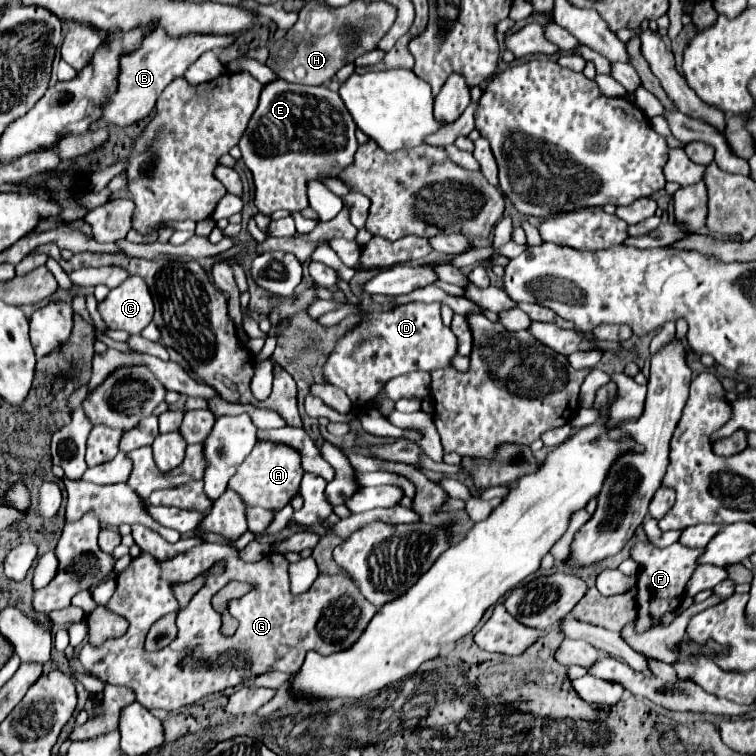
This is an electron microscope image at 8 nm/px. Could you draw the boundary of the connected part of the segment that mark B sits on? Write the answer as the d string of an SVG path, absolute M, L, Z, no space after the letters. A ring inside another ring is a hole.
M163 28L151 32L145 40L143 46L129 56L121 58L121 70L119 70L119 88L117 92L107 100L105 110L103 110L103 122L105 124L115 124L115 126L129 126L137 120L143 120L151 114L155 108L157 98L161 92L173 82L175 78L183 76L187 68L203 54L209 50L217 48L227 48L237 40L237 34L187 34L187 36L169 36Z

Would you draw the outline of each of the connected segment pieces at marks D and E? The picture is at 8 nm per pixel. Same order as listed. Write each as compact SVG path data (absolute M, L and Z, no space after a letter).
M409 302L385 312L373 312L361 318L353 330L337 340L333 352L323 366L323 380L347 392L355 410L377 406L383 418L389 418L395 406L391 400L381 398L383 386L401 374L415 370L431 372L435 368L447 368L449 360L455 356L457 338L451 328L441 322L441 304Z
M279 80L267 84L261 92L257 110L239 140L241 160L253 174L257 210L267 216L275 210L305 210L309 206L307 184L311 180L321 182L325 178L339 178L339 172L353 162L353 154L357 152L355 130L357 126L351 122L351 114L347 114L347 108L337 92L331 92L325 86L299 86Z

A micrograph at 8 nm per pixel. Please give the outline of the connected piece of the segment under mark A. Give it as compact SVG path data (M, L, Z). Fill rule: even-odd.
M259 442L251 454L243 460L243 464L237 468L233 478L229 480L229 490L239 494L239 498L245 502L245 506L259 506L271 512L279 512L289 504L289 500L299 492L303 468L299 452L293 450L287 444L275 444L275 442Z

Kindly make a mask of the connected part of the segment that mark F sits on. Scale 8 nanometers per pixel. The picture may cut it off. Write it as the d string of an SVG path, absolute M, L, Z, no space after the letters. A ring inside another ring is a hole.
M637 542L631 546L631 558L639 564L637 572L637 594L635 594L635 604L637 604L637 618L635 618L635 632L647 632L649 628L655 628L661 624L661 618L665 614L675 614L679 616L679 604L685 594L685 586L693 572L699 566L699 558L705 550L703 548L689 548L679 542L667 546L667 548L657 548L651 542Z

